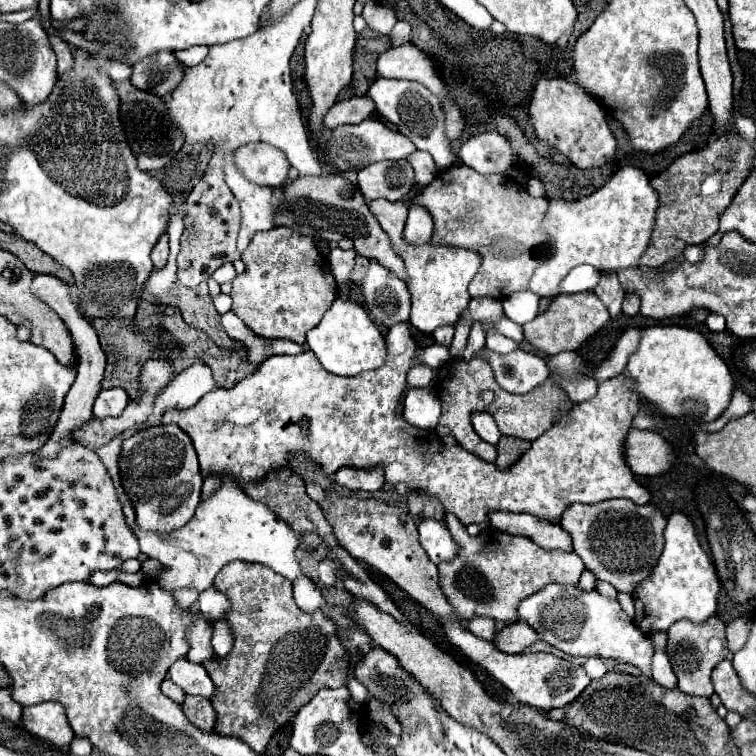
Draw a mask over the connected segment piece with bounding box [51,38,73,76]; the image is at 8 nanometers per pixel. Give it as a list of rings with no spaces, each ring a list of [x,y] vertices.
[[[51,38],[51,46],[57,54],[57,62],[59,62],[59,76],[63,76],[67,70],[73,68],[73,54],[67,46],[67,42],[63,40],[57,40],[57,38]]]

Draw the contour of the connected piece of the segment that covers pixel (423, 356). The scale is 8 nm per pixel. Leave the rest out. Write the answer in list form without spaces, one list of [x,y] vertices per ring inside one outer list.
[[[433,344],[433,346],[429,346],[429,348],[419,352],[419,362],[421,364],[429,364],[431,368],[439,368],[449,358],[451,358],[449,346],[443,346],[443,344]]]

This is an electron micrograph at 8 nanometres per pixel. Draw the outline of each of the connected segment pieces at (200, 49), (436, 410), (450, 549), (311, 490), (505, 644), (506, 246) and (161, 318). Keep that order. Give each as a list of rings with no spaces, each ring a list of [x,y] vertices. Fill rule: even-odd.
[[[197,46],[197,48],[189,48],[183,52],[175,52],[175,56],[179,58],[179,62],[183,62],[185,66],[195,66],[199,64],[205,56],[207,56],[207,46]]]
[[[410,388],[405,396],[405,420],[417,428],[435,428],[441,416],[439,398],[431,388]]]
[[[433,518],[419,522],[419,542],[435,564],[453,560],[457,556],[457,544],[453,542],[451,532],[443,522]]]
[[[305,480],[305,484],[307,484],[307,494],[309,494],[315,502],[325,502],[325,500],[327,500],[327,494],[321,490],[319,484],[315,484],[313,480]]]
[[[513,622],[497,632],[497,638],[493,640],[493,644],[507,654],[519,654],[527,646],[535,644],[537,640],[539,640],[539,634],[527,622]]]
[[[465,164],[437,176],[419,196],[421,206],[425,206],[433,220],[433,244],[461,246],[479,252],[481,268],[473,282],[469,284],[471,298],[507,298],[513,292],[525,290],[535,268],[541,264],[541,246],[545,234],[541,232],[541,222],[547,212],[547,198],[533,198],[525,186],[501,174],[481,176]]]
[[[141,302],[139,308],[137,308],[137,314],[135,314],[135,320],[129,322],[129,324],[127,324],[127,322],[119,322],[119,320],[99,320],[99,318],[97,318],[97,320],[89,320],[89,322],[91,322],[93,328],[97,330],[101,348],[105,350],[107,362],[109,362],[107,368],[105,368],[103,388],[115,388],[115,386],[119,386],[119,388],[123,388],[123,390],[129,392],[129,398],[137,398],[137,396],[141,394],[139,374],[141,374],[143,364],[145,364],[147,360],[153,360],[153,358],[157,358],[157,360],[169,360],[169,362],[171,362],[171,368],[173,368],[173,376],[177,376],[179,372],[183,372],[185,368],[189,368],[189,366],[195,364],[197,360],[199,360],[199,362],[205,362],[205,364],[211,368],[217,386],[227,389],[235,386],[237,380],[241,380],[241,378],[245,378],[247,374],[251,374],[253,370],[257,370],[257,366],[247,360],[247,350],[245,350],[245,346],[243,346],[241,342],[233,340],[235,352],[217,346],[203,330],[185,324],[185,320],[183,320],[183,316],[181,316],[181,312],[179,312],[177,306],[153,306],[153,304],[147,304],[147,302]],[[229,370],[235,370],[235,372],[237,372],[235,382],[228,379],[227,372],[229,372]]]

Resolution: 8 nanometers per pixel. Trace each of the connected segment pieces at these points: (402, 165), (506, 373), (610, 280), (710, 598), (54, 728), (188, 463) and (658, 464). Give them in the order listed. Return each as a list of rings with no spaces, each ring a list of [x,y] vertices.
[[[407,160],[375,162],[359,170],[359,190],[367,200],[403,200],[415,186],[415,172]]]
[[[485,348],[477,352],[477,356],[489,360],[489,364],[493,366],[497,384],[511,394],[527,394],[539,384],[543,384],[551,374],[543,358],[539,358],[537,354],[525,352],[521,348],[505,356],[499,356]]]
[[[615,272],[601,274],[601,280],[599,280],[599,284],[597,284],[597,288],[593,292],[603,300],[603,304],[607,306],[607,310],[609,310],[609,314],[613,318],[617,314],[621,314],[621,302],[625,298],[625,290],[621,288]]]
[[[673,512],[669,516],[665,528],[665,548],[663,554],[653,568],[653,574],[643,580],[637,590],[633,592],[635,600],[635,626],[645,632],[653,634],[659,630],[667,630],[677,620],[691,620],[701,624],[717,614],[717,594],[719,594],[719,578],[711,558],[701,548],[693,522],[681,514]]]
[[[55,702],[23,708],[23,726],[31,736],[49,742],[55,748],[69,746],[75,738],[67,722],[65,708],[61,708],[61,704]]]
[[[153,426],[141,430],[123,442],[121,480],[125,492],[135,504],[139,530],[171,532],[187,524],[201,502],[203,476],[191,438],[177,426]]]
[[[633,428],[625,440],[625,460],[639,476],[659,476],[673,466],[675,452],[661,434]]]

